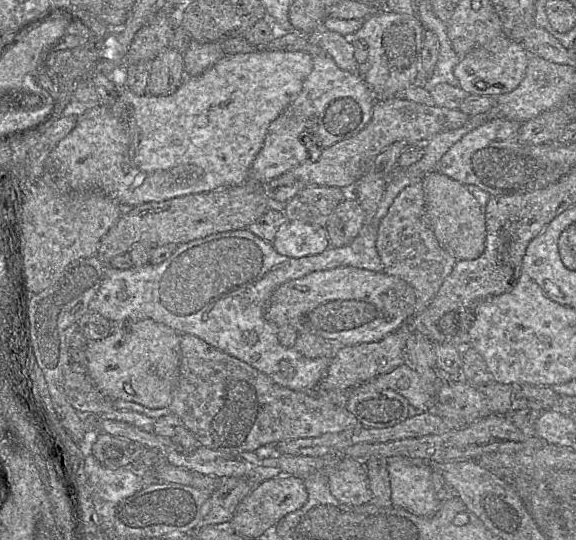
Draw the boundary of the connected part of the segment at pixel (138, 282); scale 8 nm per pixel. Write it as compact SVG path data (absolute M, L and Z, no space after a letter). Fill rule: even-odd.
M397 168L388 177L385 192L378 205L378 208L374 217L372 218L370 223L363 224L358 235L348 245L345 245L343 247L333 247L332 245L330 245L325 251L323 251L320 254L308 255L301 258L294 258L294 257L288 257L288 256L279 254L271 242L261 239L260 237L256 236L251 231L249 231L247 228L234 230L234 231L215 233L215 234L206 236L204 238L195 239L187 243L179 244L177 249L174 251L174 253L168 259L166 259L164 262L160 264L152 264L148 262L146 265L142 267L130 268L130 269L115 269L110 266L103 265L101 284L99 286L99 289L96 292L96 295L90 301L88 305L88 309L92 311L96 311L99 314L101 314L103 317L107 318L108 320L112 322L117 322L117 323L123 322L123 321L139 321L139 320L144 320L144 319L152 319L156 322L159 322L159 323L162 323L171 327L175 331L178 331L180 334L191 334L191 335L195 335L201 338L206 343L214 346L215 348L248 363L250 366L254 367L258 371L269 376L275 383L281 386L284 386L296 392L314 392L314 390L318 388L318 384L320 383L322 378L326 375L331 358L328 358L328 357L307 358L304 355L302 355L299 351L297 351L294 347L285 347L280 344L279 339L278 339L279 328L276 326L276 324L274 324L273 322L269 321L266 318L266 312L270 304L271 296L281 284L289 280L303 277L309 273L316 272L316 271L329 270L329 269L334 269L334 268L342 267L342 266L352 266L352 267L366 269L366 270L370 270L374 272L382 272L383 264L376 249L376 239L377 239L377 231L378 231L379 224L381 220L387 214L389 207L391 206L391 204L393 203L397 195L405 187L423 180L423 178L410 178L407 175L405 175L403 171L404 169ZM281 360L287 360L290 362L291 368L288 371L285 371L285 372L280 371L279 362Z

